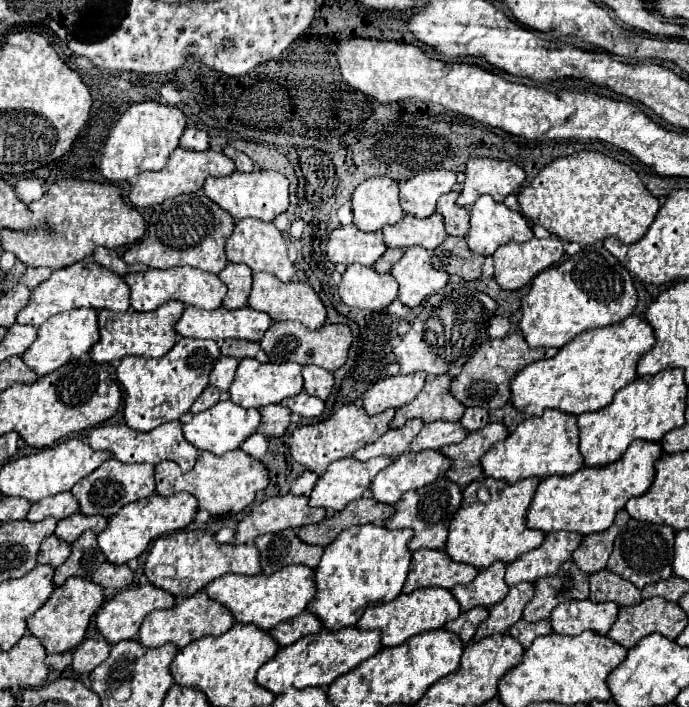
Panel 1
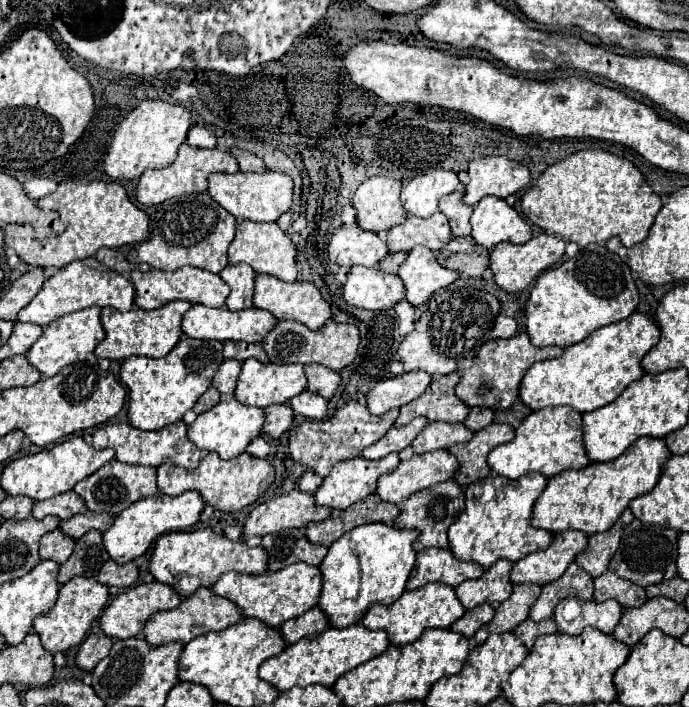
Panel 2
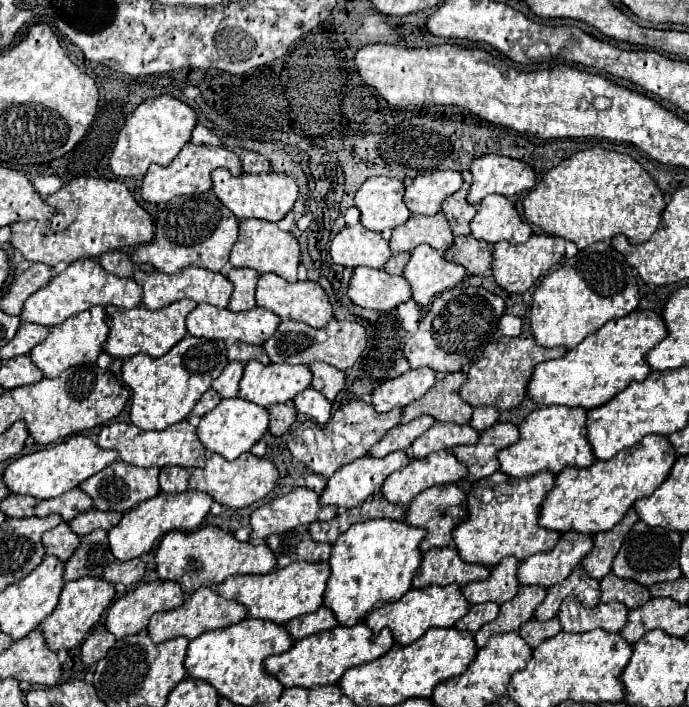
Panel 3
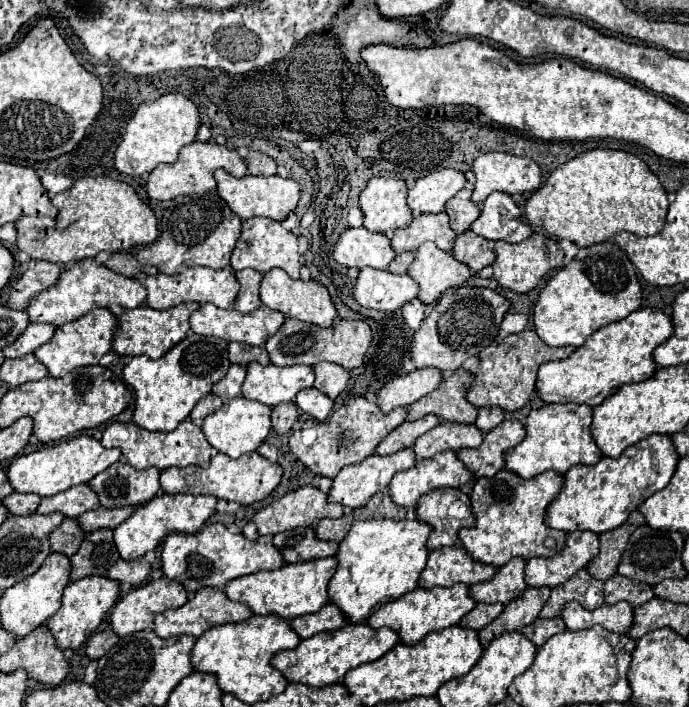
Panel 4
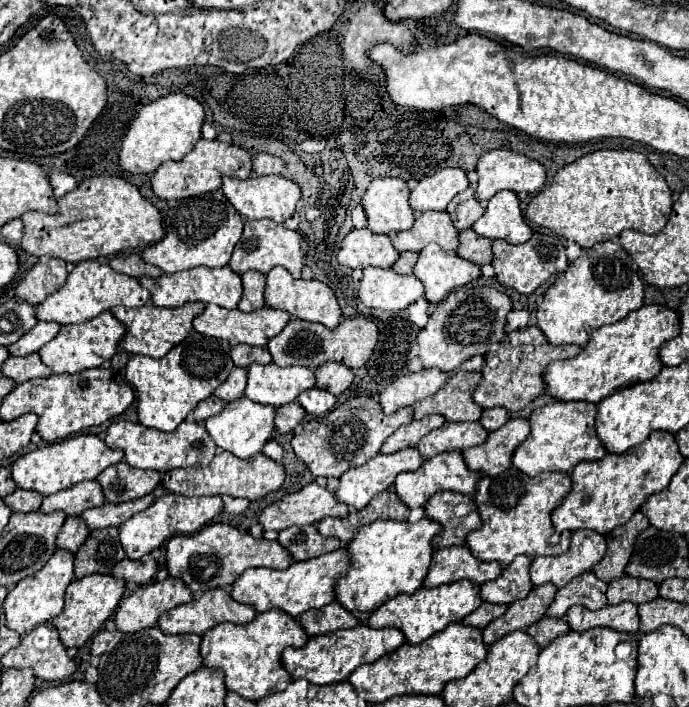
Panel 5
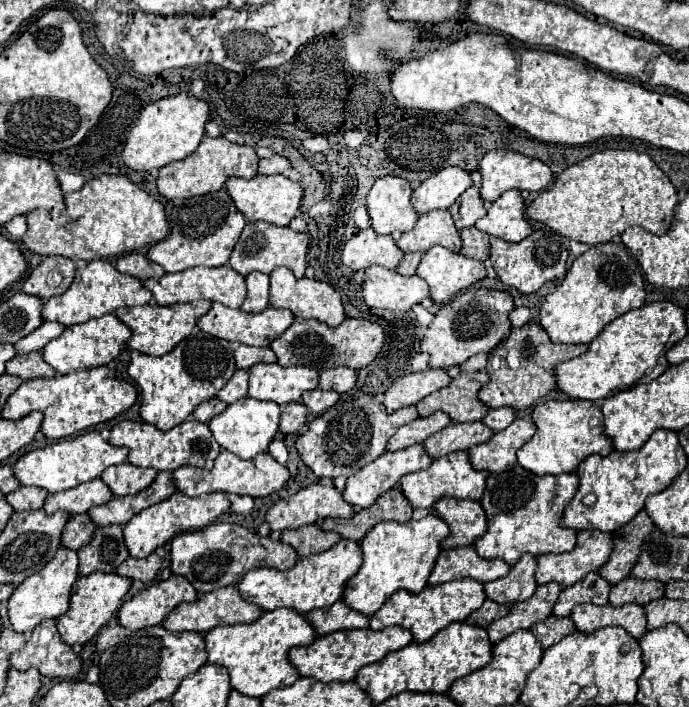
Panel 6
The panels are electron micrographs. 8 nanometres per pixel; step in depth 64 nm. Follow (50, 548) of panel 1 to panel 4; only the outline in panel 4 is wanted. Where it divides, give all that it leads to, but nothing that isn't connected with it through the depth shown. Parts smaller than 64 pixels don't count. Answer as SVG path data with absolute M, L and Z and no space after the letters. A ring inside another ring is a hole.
M64 518L62 524L50 534L50 544L54 552L62 552L66 556L76 554L78 546L84 540L84 530L80 528L76 518Z

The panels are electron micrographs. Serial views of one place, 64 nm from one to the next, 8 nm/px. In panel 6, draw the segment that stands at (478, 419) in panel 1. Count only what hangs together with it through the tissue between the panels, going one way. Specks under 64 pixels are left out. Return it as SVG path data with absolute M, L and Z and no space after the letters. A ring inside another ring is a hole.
M504 406L504 408L496 408L496 410L490 410L484 418L482 418L482 422L488 426L488 428L492 428L494 432L498 432L498 430L504 430L504 428L508 428L512 422L514 422L514 418L516 418L516 412L514 412L514 408L508 408L508 406Z

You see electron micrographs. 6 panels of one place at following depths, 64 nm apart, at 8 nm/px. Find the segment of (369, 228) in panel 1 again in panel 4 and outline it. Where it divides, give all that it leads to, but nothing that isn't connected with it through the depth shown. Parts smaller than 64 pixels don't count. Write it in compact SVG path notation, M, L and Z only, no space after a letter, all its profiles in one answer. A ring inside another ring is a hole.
M372 178L360 194L364 226L370 232L392 232L412 222L412 210L406 204L406 182L398 178Z

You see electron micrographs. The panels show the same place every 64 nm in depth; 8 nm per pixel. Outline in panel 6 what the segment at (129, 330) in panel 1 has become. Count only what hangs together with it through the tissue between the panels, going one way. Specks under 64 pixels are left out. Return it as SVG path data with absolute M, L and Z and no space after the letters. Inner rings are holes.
M192 300L186 304L174 304L174 306L136 306L136 308L118 308L116 316L130 326L132 338L128 340L128 346L134 350L140 350L142 354L150 356L164 356L168 354L178 342L182 342L190 332L196 328L196 320L204 316L212 308L210 300Z

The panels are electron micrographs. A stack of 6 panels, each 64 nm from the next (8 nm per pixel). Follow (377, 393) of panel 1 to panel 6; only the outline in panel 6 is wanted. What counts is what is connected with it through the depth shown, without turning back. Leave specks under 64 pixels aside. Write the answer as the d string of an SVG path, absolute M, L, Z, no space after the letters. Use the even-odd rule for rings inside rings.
M428 368L424 372L414 372L408 376L402 376L396 384L390 386L390 390L386 392L386 400L384 406L386 410L392 414L400 408L418 404L422 398L426 398L428 394L448 386L452 378L448 376L446 370L434 370Z

